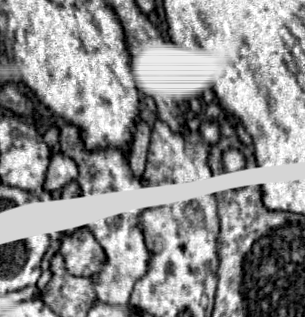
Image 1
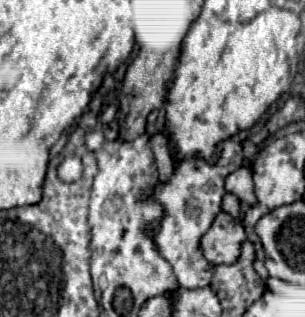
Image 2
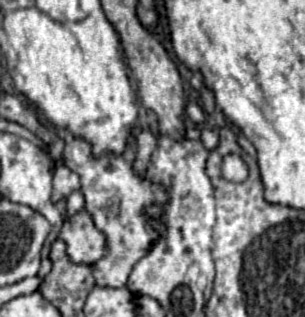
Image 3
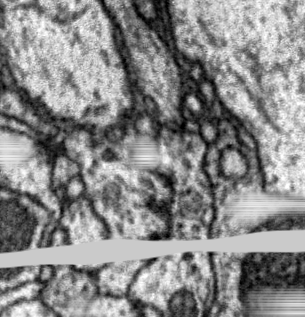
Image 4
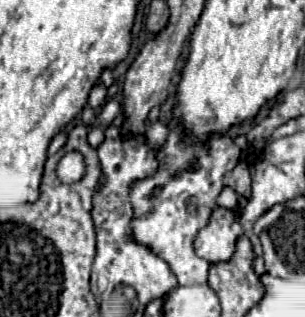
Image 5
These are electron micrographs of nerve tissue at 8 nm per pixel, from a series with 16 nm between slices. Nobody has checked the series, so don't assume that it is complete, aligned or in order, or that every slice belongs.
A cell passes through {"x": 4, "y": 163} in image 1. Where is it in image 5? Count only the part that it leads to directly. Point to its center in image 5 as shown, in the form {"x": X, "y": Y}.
{"x": 278, "y": 177}

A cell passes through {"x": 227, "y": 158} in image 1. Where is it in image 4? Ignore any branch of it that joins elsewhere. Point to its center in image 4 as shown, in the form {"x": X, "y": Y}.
{"x": 234, "y": 164}

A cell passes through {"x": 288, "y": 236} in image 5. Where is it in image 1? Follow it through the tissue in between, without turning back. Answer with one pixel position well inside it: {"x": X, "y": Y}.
{"x": 5, "y": 258}

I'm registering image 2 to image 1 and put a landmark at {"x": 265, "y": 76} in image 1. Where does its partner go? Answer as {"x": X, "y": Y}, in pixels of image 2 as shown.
{"x": 37, "y": 91}

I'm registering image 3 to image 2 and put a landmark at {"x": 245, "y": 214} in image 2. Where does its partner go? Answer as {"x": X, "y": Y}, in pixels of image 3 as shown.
{"x": 59, "y": 214}

